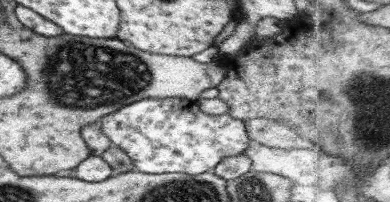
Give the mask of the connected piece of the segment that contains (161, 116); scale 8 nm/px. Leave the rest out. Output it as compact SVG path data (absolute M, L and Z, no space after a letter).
M187 98L140 99L100 117L98 125L112 145L131 159L131 171L146 174L199 175L209 172L223 157L240 155L246 149L249 139L244 124L239 119L234 119L227 113L208 115L200 112L197 102Z

